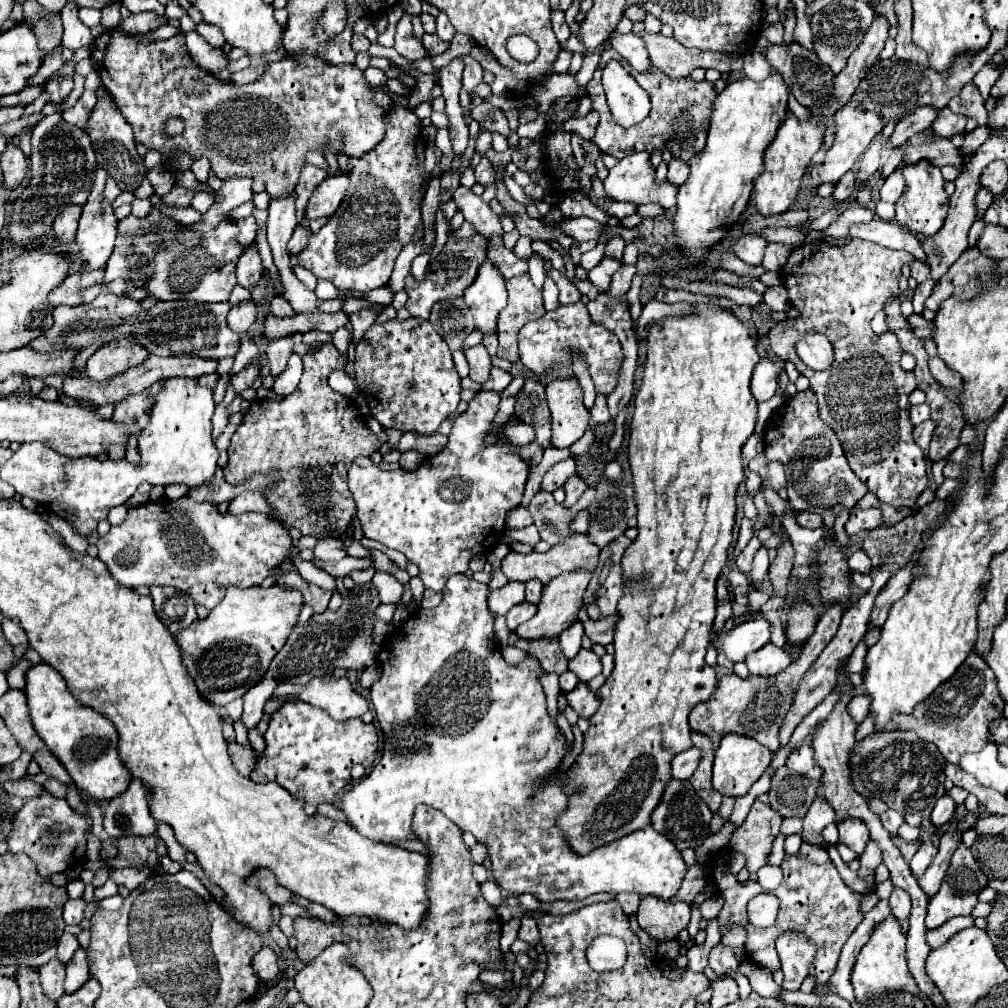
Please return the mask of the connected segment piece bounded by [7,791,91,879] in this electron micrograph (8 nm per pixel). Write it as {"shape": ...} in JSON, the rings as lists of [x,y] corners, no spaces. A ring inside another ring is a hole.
{"shape":[[[43,791],[39,797],[29,797],[23,807],[19,811],[15,811],[13,817],[13,829],[7,835],[7,845],[11,853],[25,853],[31,857],[31,861],[37,865],[37,873],[43,879],[51,879],[51,875],[55,873],[63,873],[67,867],[79,863],[85,855],[85,843],[87,843],[87,829],[89,829],[91,821],[87,823],[87,817],[75,813],[65,799],[57,799],[51,793]],[[43,829],[63,829],[65,835],[55,841],[55,847],[51,853],[43,851],[41,841],[39,841],[39,833]]]}

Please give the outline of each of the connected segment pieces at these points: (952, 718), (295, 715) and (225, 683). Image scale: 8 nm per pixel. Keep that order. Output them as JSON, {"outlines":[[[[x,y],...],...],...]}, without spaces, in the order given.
{"outlines":[[[[971,651],[951,679],[935,689],[927,701],[919,703],[911,715],[897,715],[887,729],[911,729],[919,733],[921,739],[935,743],[949,763],[957,763],[961,753],[979,751],[989,743],[989,723],[1001,717],[1003,705],[1005,701],[999,697],[991,667],[975,651]]],[[[303,701],[283,703],[271,715],[265,743],[265,755],[251,771],[251,779],[255,783],[279,783],[295,799],[303,801],[309,815],[317,811],[319,803],[331,803],[351,783],[351,767],[355,763],[373,765],[377,755],[377,731],[373,723],[363,723],[361,719],[335,721],[327,711]]],[[[275,585],[269,589],[227,587],[225,597],[221,599],[219,605],[215,605],[209,611],[209,617],[197,619],[193,625],[189,625],[187,629],[179,631],[179,635],[175,635],[175,641],[183,653],[183,665],[185,665],[187,673],[191,675],[191,679],[195,681],[199,693],[211,705],[223,707],[223,705],[231,703],[233,699],[243,697],[247,693],[247,689],[251,689],[251,685],[257,685],[259,677],[263,677],[263,673],[267,673],[267,665],[271,663],[275,653],[285,645],[291,629],[295,627],[301,605],[303,605],[303,597],[299,591],[291,591],[291,589],[283,589],[283,587],[275,587]]]]}

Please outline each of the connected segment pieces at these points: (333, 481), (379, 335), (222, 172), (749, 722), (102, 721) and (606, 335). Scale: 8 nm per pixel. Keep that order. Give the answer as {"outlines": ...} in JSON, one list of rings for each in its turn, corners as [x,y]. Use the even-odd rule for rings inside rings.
{"outlines":[[[[313,343],[319,345],[317,353],[309,353],[303,357],[303,377],[299,387],[287,395],[281,403],[261,401],[251,403],[249,411],[243,415],[241,427],[231,437],[229,443],[229,461],[223,467],[223,475],[227,483],[245,483],[253,475],[271,477],[273,483],[269,489],[261,491],[267,505],[271,507],[271,519],[279,521],[285,527],[295,527],[301,535],[317,537],[341,537],[347,531],[347,525],[355,517],[355,501],[347,487],[347,469],[351,461],[359,455],[371,455],[379,449],[379,439],[365,425],[363,415],[355,407],[351,399],[341,393],[335,393],[327,385],[327,375],[333,369],[341,369],[345,359],[339,355],[333,343]]],[[[409,317],[405,321],[387,321],[371,325],[355,351],[357,385],[373,417],[399,431],[421,435],[437,433],[439,425],[455,413],[461,401],[461,379],[451,359],[447,343],[431,329],[425,319]]],[[[109,29],[95,39],[91,57],[93,69],[99,73],[103,87],[111,89],[111,97],[117,109],[131,123],[135,141],[151,149],[143,157],[147,169],[165,165],[173,157],[173,153],[169,151],[175,149],[175,155],[191,153],[193,157],[207,157],[211,161],[211,169],[219,179],[231,175],[249,175],[263,179],[271,199],[291,197],[295,181],[299,179],[299,169],[303,169],[303,165],[307,163],[307,151],[331,149],[335,155],[343,153],[347,157],[369,153],[385,137],[385,119],[393,105],[391,95],[381,91],[379,87],[369,85],[363,77],[363,71],[359,71],[355,65],[333,65],[321,55],[305,51],[287,55],[285,59],[271,63],[269,69],[249,85],[221,83],[211,73],[195,67],[185,49],[183,33],[167,41],[139,45],[135,37],[125,35],[119,29]],[[171,115],[177,115],[185,121],[183,135],[175,139],[163,135],[163,125]]],[[[831,605],[821,615],[813,635],[809,637],[803,651],[801,651],[801,655],[795,659],[795,663],[787,671],[781,671],[775,677],[749,675],[747,679],[741,679],[735,673],[723,675],[717,689],[713,691],[711,699],[705,701],[705,703],[699,703],[691,711],[691,715],[689,715],[691,729],[711,737],[715,747],[719,747],[719,741],[721,741],[723,735],[741,733],[741,735],[757,739],[759,743],[767,745],[771,751],[777,751],[779,749],[779,727],[783,723],[783,717],[787,715],[787,709],[791,707],[791,701],[795,697],[795,689],[799,687],[799,681],[803,679],[805,671],[815,663],[829,641],[835,637],[839,621],[841,621],[841,613],[843,613],[841,605]]],[[[45,663],[31,665],[25,673],[25,681],[33,727],[47,749],[63,763],[75,785],[95,801],[109,801],[123,793],[131,781],[131,773],[119,757],[117,729],[113,723],[91,707],[81,705],[67,691],[63,677]]],[[[575,303],[569,307],[557,307],[551,313],[545,313],[541,319],[529,321],[519,331],[519,353],[521,363],[539,379],[553,377],[551,371],[557,371],[561,365],[569,365],[573,361],[585,361],[589,367],[589,375],[595,383],[597,395],[609,395],[619,377],[619,369],[623,363],[623,353],[619,339],[609,329],[591,323],[587,307],[583,303]]]]}

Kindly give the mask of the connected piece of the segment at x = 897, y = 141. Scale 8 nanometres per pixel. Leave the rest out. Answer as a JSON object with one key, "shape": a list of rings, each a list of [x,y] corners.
{"shape":[[[923,105],[921,109],[915,109],[915,113],[911,113],[911,115],[907,115],[905,119],[899,121],[895,133],[893,133],[891,139],[889,139],[889,145],[891,145],[891,147],[899,147],[899,145],[903,145],[905,141],[909,141],[913,135],[917,135],[917,133],[929,129],[931,123],[935,121],[937,113],[939,113],[939,111],[937,111],[937,109],[931,109],[929,105]]]}

